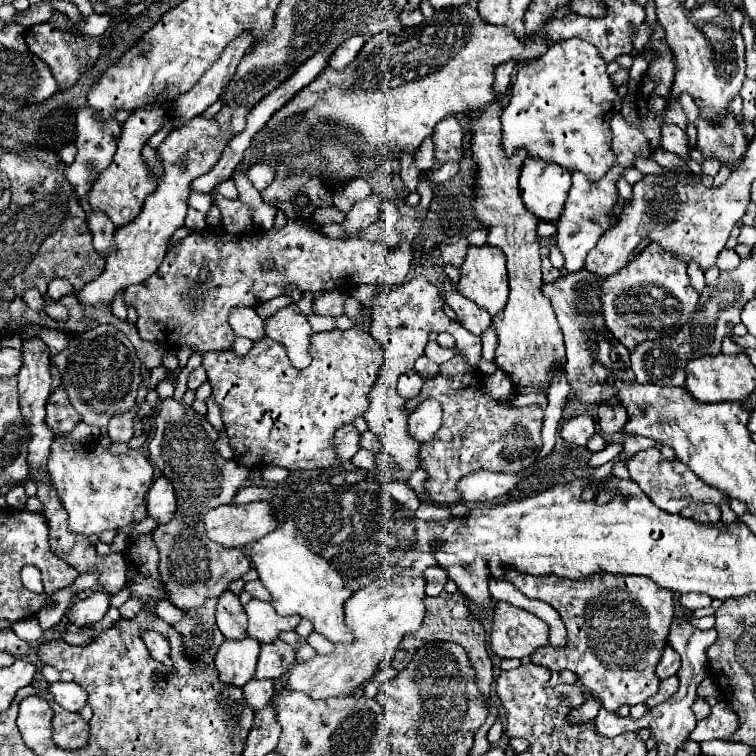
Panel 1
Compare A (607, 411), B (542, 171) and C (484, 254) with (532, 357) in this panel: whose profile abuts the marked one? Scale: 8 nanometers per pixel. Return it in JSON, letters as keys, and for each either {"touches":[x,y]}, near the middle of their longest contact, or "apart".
{"A":"apart","B":{"touches":[520,193]},"C":{"touches":[507,275]}}

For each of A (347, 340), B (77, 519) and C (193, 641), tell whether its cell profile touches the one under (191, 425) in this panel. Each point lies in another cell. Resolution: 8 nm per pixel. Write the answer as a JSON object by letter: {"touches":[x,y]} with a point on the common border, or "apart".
{"A":{"touches":[241,464]},"B":{"touches":[149,461]},"C":{"touches":[201,606]}}

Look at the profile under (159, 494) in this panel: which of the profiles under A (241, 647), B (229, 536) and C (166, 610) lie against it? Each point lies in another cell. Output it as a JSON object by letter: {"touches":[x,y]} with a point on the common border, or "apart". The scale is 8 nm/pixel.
{"A":"apart","B":"apart","C":"apart"}

